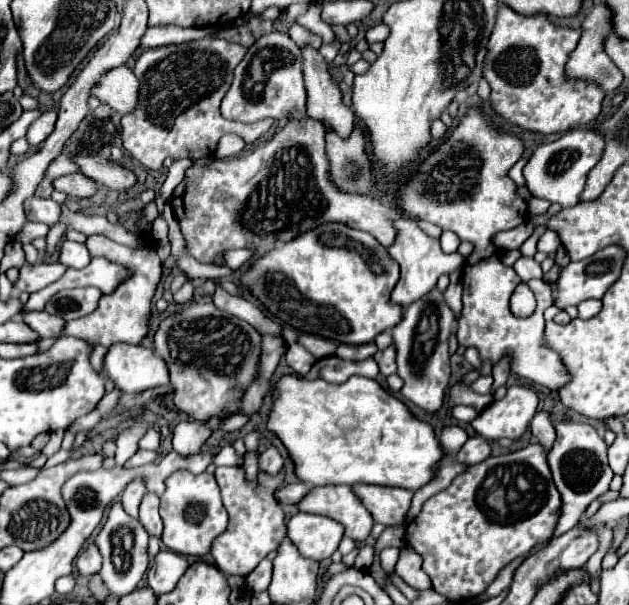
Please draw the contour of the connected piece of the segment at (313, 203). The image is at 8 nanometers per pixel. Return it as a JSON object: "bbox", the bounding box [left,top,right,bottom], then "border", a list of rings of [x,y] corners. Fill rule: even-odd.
{"bbox":[174,120,400,264],"border":[[[288,120],[288,124],[272,136],[272,140],[258,150],[228,160],[214,160],[208,168],[190,166],[186,170],[186,190],[182,194],[182,206],[174,206],[174,214],[186,240],[186,252],[198,262],[210,264],[222,250],[230,248],[254,248],[274,246],[276,242],[288,242],[306,230],[312,230],[324,222],[344,222],[350,228],[372,234],[384,248],[396,240],[394,222],[400,214],[382,204],[376,198],[360,194],[342,194],[328,180],[328,160],[324,152],[324,126],[318,120]]]}

